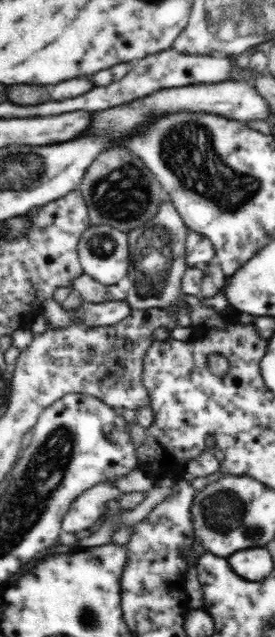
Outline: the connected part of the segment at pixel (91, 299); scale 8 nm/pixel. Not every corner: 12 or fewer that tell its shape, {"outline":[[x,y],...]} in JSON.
{"outline":[[82,273],[72,281],[83,305],[124,301],[117,285]]}

